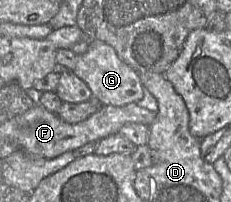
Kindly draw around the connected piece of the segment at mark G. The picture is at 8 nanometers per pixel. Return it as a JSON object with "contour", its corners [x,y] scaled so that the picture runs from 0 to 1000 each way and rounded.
{"contour":[[[390,203],[377,252],[333,272],[316,356],[377,416],[403,480],[442,525],[541,525],[593,510],[623,475],[602,366],[519,292],[489,233],[450,208]]]}

